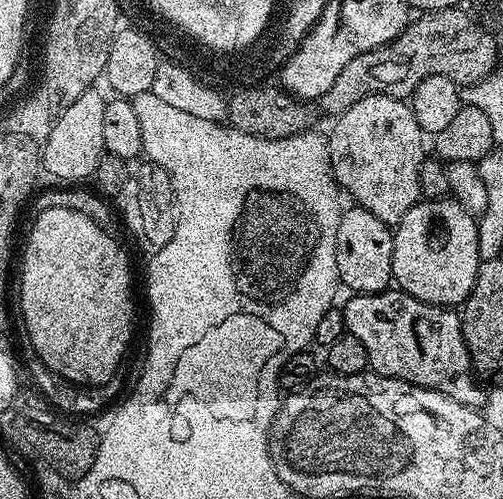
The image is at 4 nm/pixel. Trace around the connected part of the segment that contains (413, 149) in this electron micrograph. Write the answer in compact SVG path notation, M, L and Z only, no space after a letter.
M368 96L359 98L351 110L336 117L332 124L333 133L328 133L327 139L338 185L356 207L396 226L403 214L422 199L421 167L427 158L427 136L415 122L412 107L393 96Z

